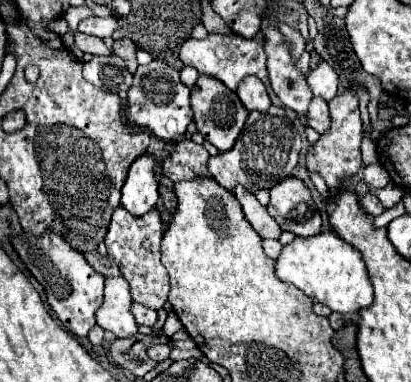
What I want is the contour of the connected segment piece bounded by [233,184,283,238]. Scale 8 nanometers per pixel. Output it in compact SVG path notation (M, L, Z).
M235 186L233 188L235 198L241 202L245 218L249 220L249 224L259 232L261 238L279 238L281 236L281 228L279 224L269 216L267 208L255 198L253 192L249 192L245 186Z

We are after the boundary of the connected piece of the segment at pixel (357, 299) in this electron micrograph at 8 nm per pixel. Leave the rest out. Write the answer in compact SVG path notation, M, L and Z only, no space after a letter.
M321 232L311 238L297 236L277 258L275 274L279 280L297 286L305 296L325 304L333 312L359 312L373 304L373 286L361 254L333 232Z

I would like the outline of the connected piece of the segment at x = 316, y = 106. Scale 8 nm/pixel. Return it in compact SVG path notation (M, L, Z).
M313 98L309 112L307 112L307 124L315 128L319 134L323 134L329 128L329 104L321 98Z

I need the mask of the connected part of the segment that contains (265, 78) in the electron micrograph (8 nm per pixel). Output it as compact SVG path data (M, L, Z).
M209 34L205 40L195 40L195 38L189 38L183 46L181 46L181 52L179 52L179 58L183 64L189 64L193 68L197 68L197 72L203 72L203 74L209 74L209 76L215 76L219 78L221 82L225 82L227 88L235 90L239 86L239 82L249 76L249 74L255 74L265 86L267 86L267 92L271 96L271 102L273 106L281 106L283 108L283 102L279 100L279 96L271 90L271 84L269 84L269 74L267 74L267 68L265 68L265 52L263 52L263 34L247 40L247 38L241 38L241 36L221 36L221 34Z

